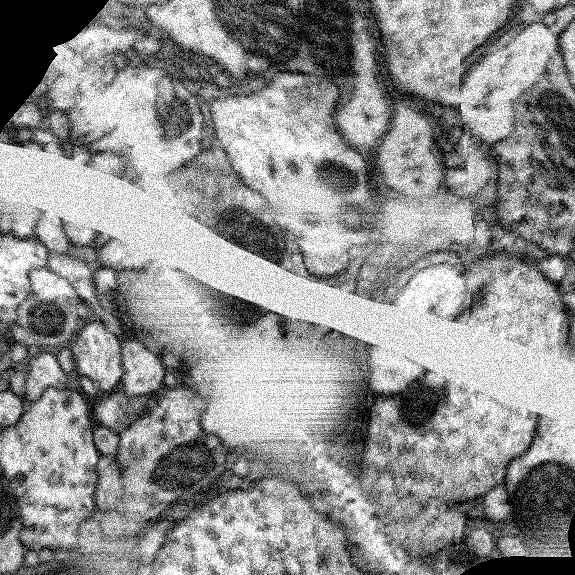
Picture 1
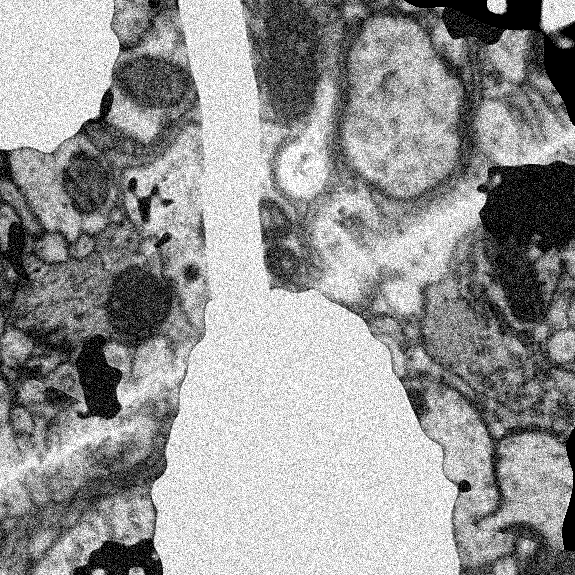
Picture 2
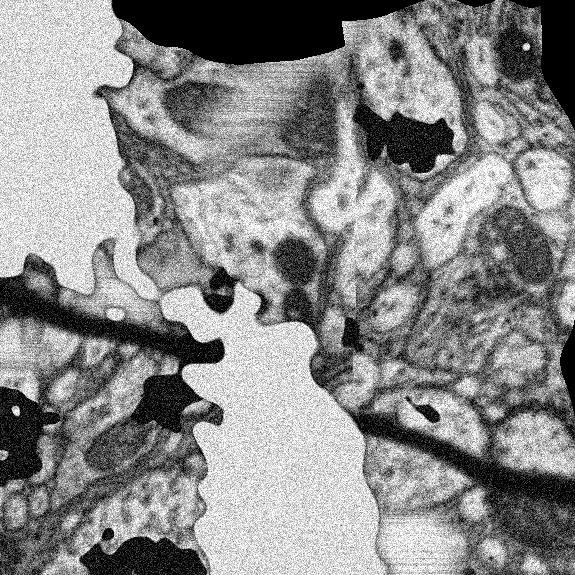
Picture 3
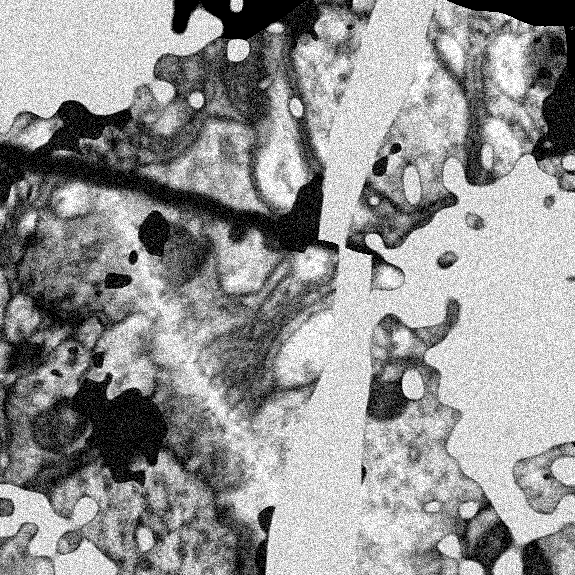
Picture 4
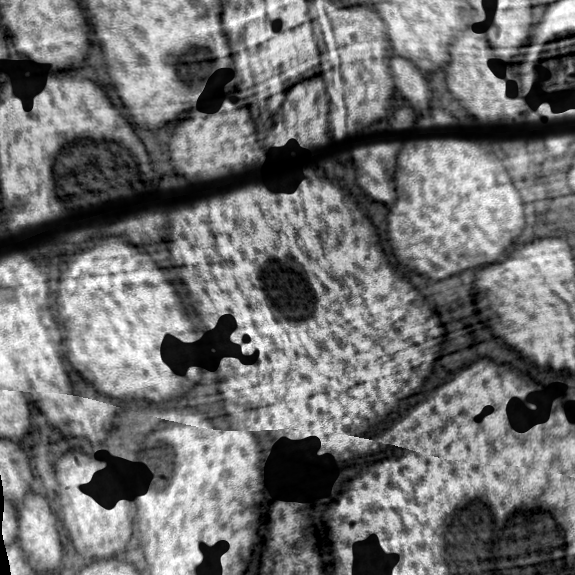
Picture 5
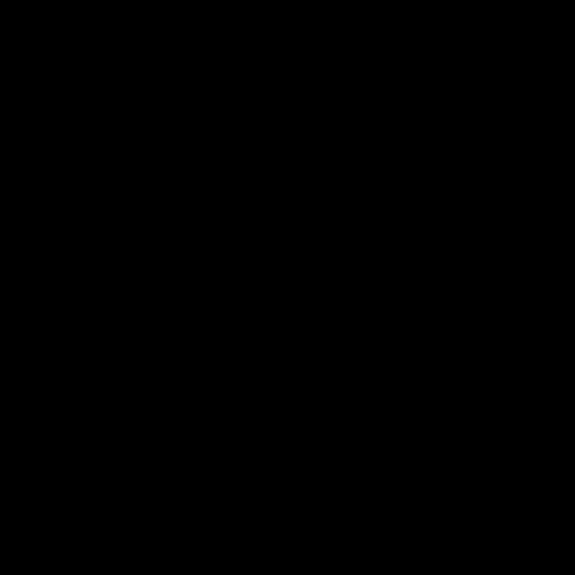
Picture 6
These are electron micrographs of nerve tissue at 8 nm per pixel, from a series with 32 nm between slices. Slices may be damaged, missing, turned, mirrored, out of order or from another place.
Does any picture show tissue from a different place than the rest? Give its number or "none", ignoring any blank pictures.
5

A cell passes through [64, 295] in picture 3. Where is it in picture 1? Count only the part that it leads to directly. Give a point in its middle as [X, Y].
[105, 282]

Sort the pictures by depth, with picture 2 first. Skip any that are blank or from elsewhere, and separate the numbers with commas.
2, 4, 3, 1

